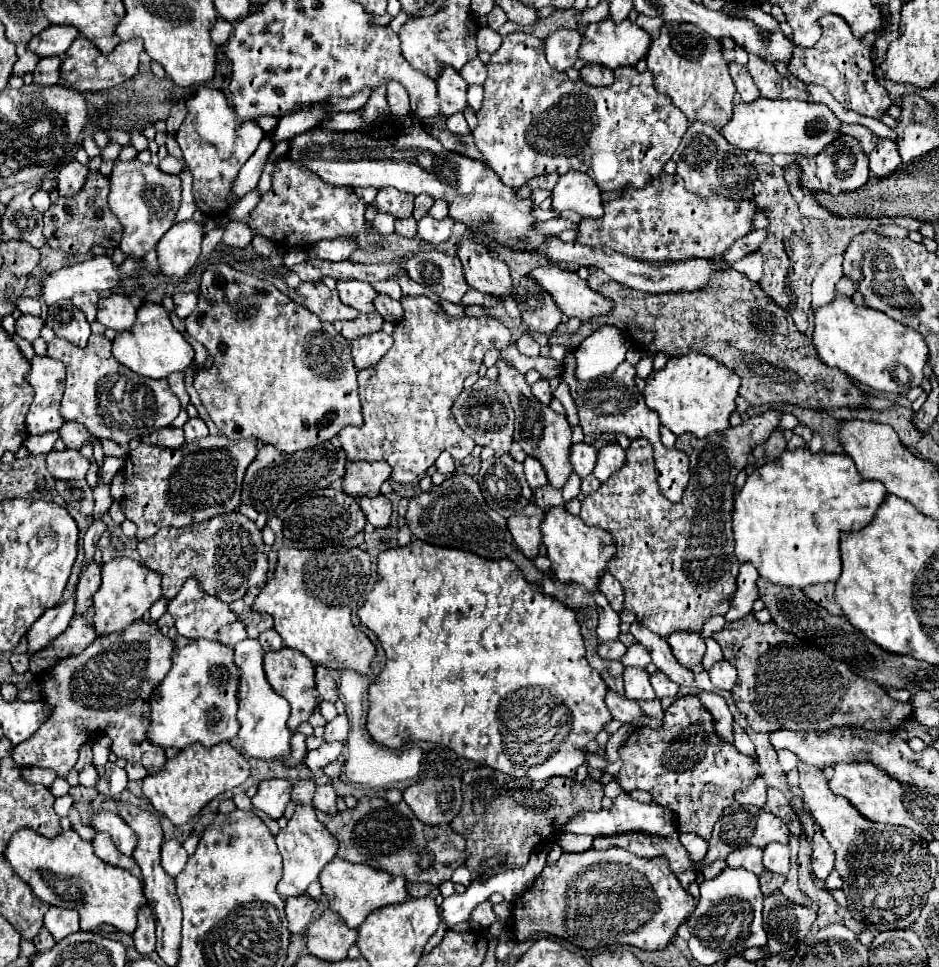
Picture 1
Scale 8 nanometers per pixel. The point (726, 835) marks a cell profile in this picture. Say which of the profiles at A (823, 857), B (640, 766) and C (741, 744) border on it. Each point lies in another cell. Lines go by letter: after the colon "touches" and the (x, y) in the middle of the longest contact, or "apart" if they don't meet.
A: apart
B: touches (725, 808)
C: apart

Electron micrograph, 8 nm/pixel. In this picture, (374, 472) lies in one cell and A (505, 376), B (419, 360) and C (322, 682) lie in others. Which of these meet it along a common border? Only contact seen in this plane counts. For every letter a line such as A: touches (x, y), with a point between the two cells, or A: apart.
A: apart
B: touches (374, 461)
C: apart

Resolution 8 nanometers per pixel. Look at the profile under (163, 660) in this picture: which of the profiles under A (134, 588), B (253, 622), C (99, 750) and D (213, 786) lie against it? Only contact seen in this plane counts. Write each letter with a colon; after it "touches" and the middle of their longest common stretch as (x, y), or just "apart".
A: touches (112, 633)
B: apart
C: touches (107, 736)
D: touches (158, 769)

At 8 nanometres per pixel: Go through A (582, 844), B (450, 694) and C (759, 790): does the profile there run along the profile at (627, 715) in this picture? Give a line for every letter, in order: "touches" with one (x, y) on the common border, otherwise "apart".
A: apart
B: touches (606, 705)
C: apart

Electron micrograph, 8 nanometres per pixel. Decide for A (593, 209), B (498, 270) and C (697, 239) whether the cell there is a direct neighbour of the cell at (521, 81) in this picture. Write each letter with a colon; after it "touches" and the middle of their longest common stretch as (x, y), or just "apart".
A: touches (584, 172)
B: apart
C: touches (643, 186)

